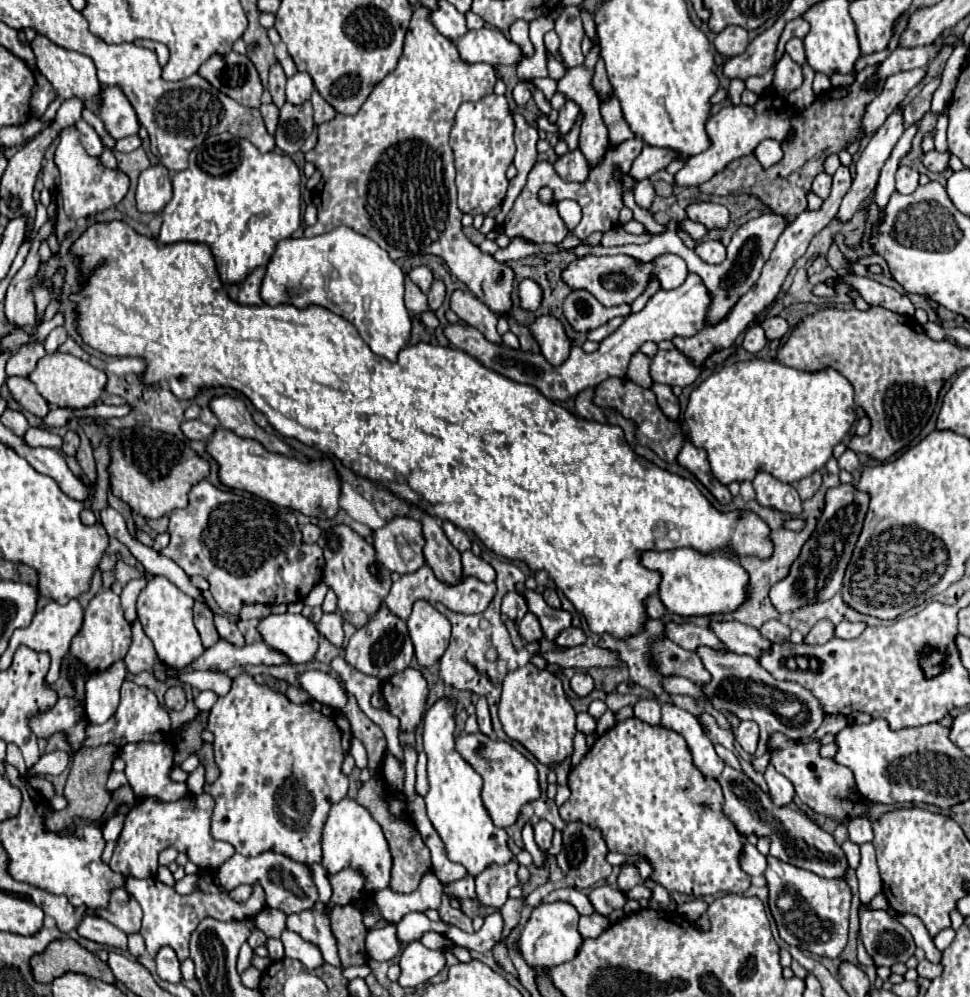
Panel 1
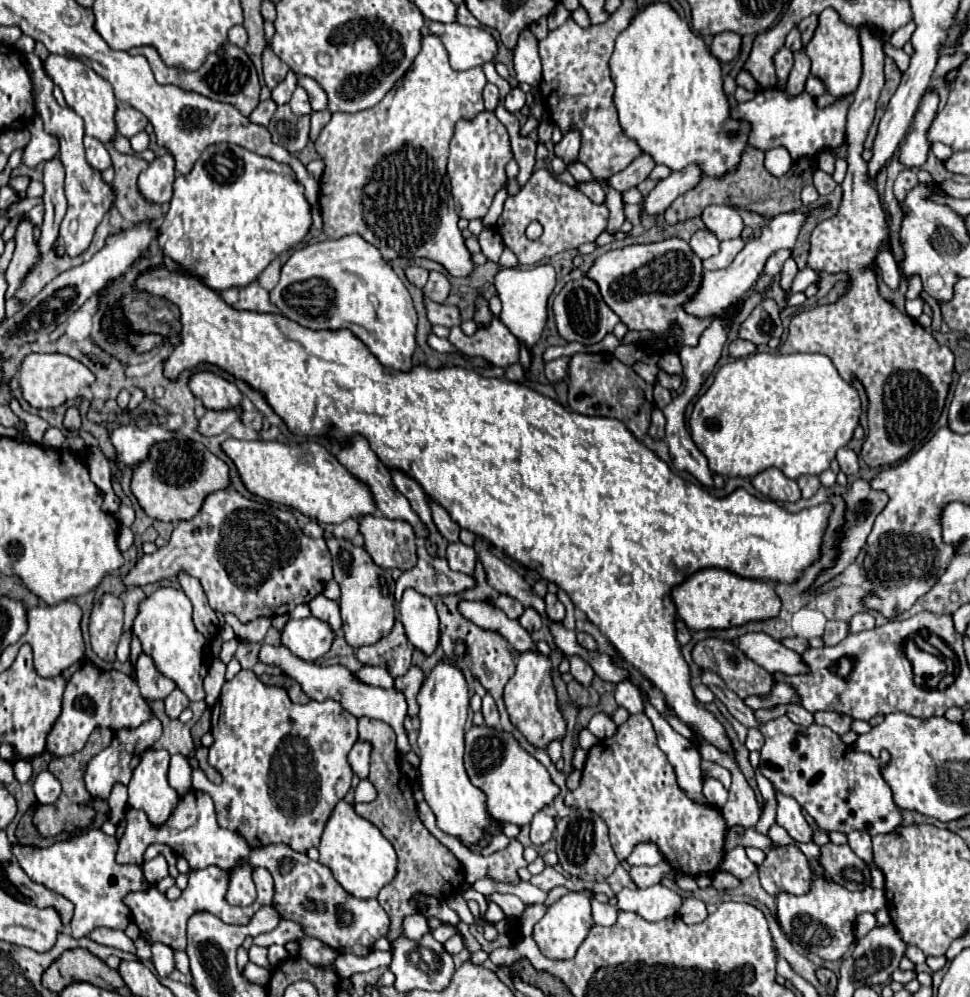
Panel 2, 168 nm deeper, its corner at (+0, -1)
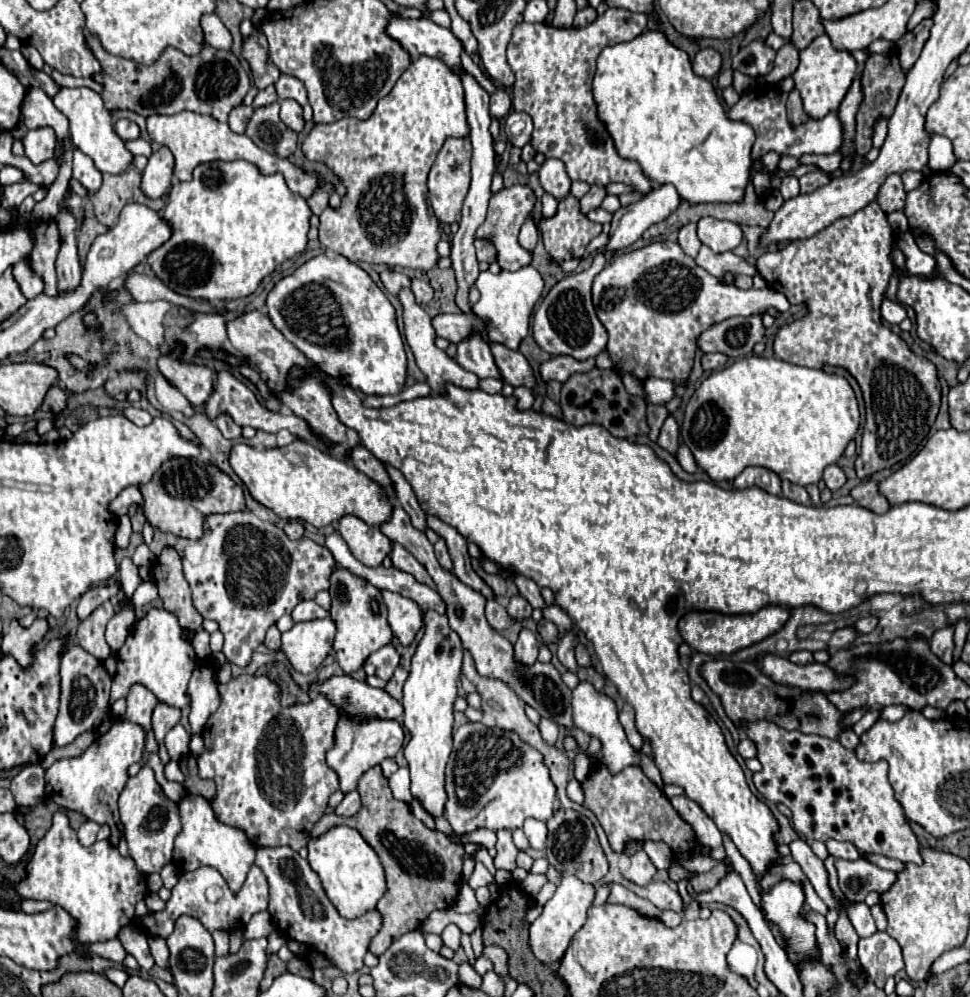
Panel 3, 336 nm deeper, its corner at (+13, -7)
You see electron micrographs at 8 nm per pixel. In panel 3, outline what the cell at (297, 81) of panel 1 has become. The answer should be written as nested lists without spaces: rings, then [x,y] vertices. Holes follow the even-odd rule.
[[[293,99],[281,101],[281,119],[283,119],[283,123],[285,123],[289,129],[293,129],[295,133],[299,133],[299,131],[303,129],[303,125],[305,125],[303,113],[301,113],[301,105],[295,103]]]

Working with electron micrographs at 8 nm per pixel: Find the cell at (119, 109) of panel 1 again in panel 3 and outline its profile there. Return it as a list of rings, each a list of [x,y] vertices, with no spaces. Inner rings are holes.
[[[119,119],[119,121],[115,123],[115,131],[117,131],[117,135],[119,135],[123,141],[133,141],[133,139],[137,139],[137,137],[141,135],[139,125],[133,123],[133,121],[129,121],[129,119]]]

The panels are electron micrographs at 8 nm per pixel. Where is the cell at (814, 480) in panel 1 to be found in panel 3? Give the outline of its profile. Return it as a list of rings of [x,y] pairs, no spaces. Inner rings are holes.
[[[783,481],[781,489],[783,489],[783,495],[785,495],[787,499],[795,501],[795,503],[803,503],[803,505],[809,505],[809,503],[811,503],[805,487],[801,487],[801,485],[793,485],[793,483],[789,483],[789,481]]]

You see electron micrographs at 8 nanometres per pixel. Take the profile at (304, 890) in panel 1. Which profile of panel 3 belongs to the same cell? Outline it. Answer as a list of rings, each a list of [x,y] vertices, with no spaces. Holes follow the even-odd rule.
[[[257,847],[255,865],[263,869],[269,881],[269,913],[273,915],[273,921],[285,939],[295,939],[299,943],[305,943],[311,951],[325,953],[343,973],[355,973],[363,967],[363,957],[369,951],[369,941],[379,933],[383,925],[383,915],[379,911],[369,911],[359,919],[343,919],[327,899],[319,875],[315,875],[307,859],[299,857],[299,853],[291,847]]]

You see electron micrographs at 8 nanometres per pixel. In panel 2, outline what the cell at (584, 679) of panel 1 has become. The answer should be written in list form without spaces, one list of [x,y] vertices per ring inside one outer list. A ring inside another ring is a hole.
[[[576,655],[570,659],[570,675],[572,675],[582,687],[590,687],[592,679],[594,679],[592,667],[590,667],[584,659],[580,659],[580,657],[576,657]]]

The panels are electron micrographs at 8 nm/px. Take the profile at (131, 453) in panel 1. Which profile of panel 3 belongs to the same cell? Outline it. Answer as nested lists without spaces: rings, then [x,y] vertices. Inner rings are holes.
[[[171,459],[163,465],[161,471],[149,483],[141,485],[141,493],[145,499],[143,509],[147,521],[165,533],[187,539],[201,539],[203,521],[207,515],[247,509],[243,489],[221,469],[205,465],[199,459]]]

